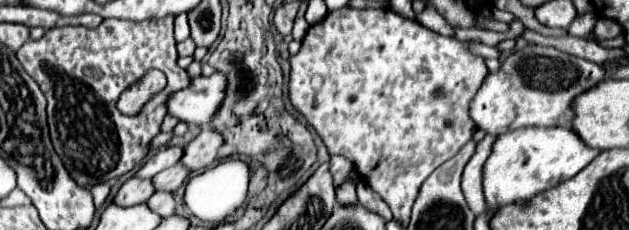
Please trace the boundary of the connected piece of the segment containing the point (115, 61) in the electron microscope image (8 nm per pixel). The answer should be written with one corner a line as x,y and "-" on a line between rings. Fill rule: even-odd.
164,17
156,21
132,23
120,19
104,19
100,27
54,27
38,41
28,41
16,51
18,61
30,77
40,85
48,101
48,125
50,137
56,153
60,155
64,167
78,185
94,185
100,181
116,179
132,171
144,157
146,147
152,137
160,133
160,123
166,115
166,99
170,93
190,85
190,77
184,69
176,65
176,43
174,43
174,17
-
150,67
160,69
168,77
168,85
156,93
138,115
122,115
116,107
120,93
140,79

